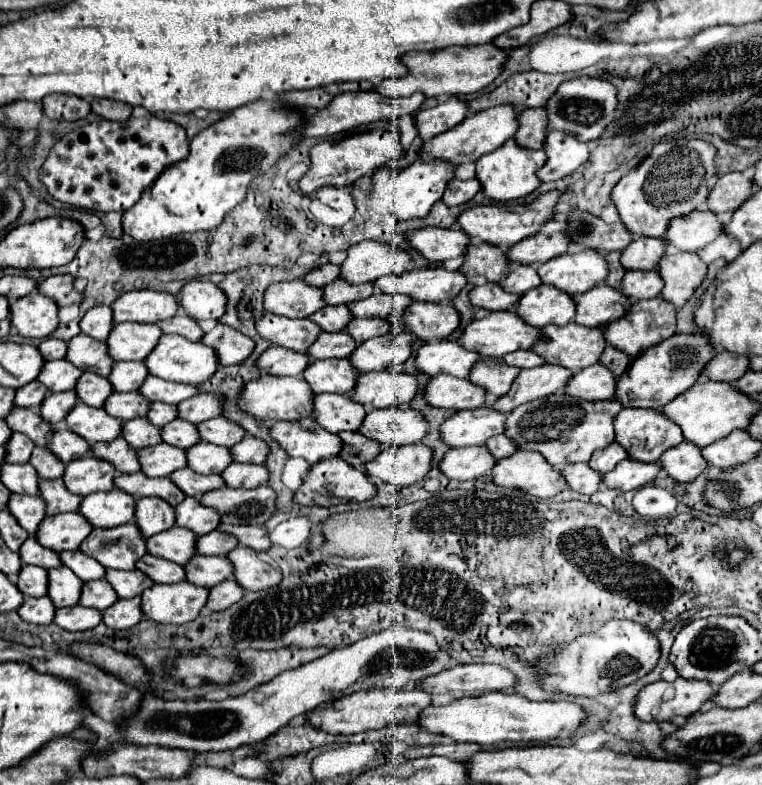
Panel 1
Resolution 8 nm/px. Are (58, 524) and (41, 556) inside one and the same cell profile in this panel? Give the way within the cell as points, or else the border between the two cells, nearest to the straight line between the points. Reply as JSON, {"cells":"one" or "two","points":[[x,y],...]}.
{"cells":"two","points":[[34,535],[34,538],[37,538],[37,541],[43,547],[47,547],[47,549],[51,549],[51,551],[54,551],[55,553],[59,554]]}

